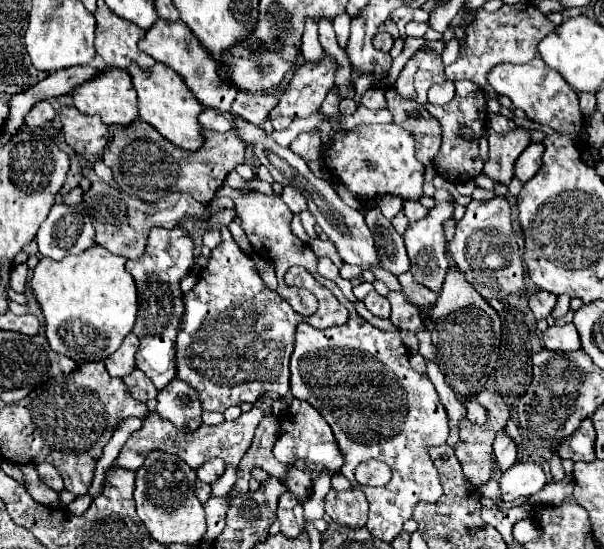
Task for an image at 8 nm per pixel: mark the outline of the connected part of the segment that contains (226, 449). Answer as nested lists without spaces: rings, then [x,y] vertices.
[[[252,408],[250,412],[244,412],[238,420],[232,420],[232,422],[222,422],[220,426],[206,426],[202,424],[198,430],[194,432],[180,432],[176,430],[176,426],[166,420],[166,418],[158,418],[156,412],[150,412],[146,418],[144,418],[144,424],[140,430],[136,430],[128,442],[122,446],[118,458],[114,460],[114,466],[118,468],[128,468],[128,470],[138,470],[144,462],[144,456],[152,450],[164,450],[164,452],[170,452],[170,454],[176,454],[178,458],[182,458],[190,468],[198,468],[200,464],[204,464],[206,460],[212,460],[212,458],[222,458],[226,462],[226,472],[220,476],[220,480],[216,480],[214,484],[210,484],[210,496],[226,496],[232,488],[234,488],[234,482],[236,482],[236,466],[240,462],[240,458],[246,454],[246,450],[250,448],[250,442],[254,438],[254,430],[256,426],[260,424],[264,412],[260,408]]]

